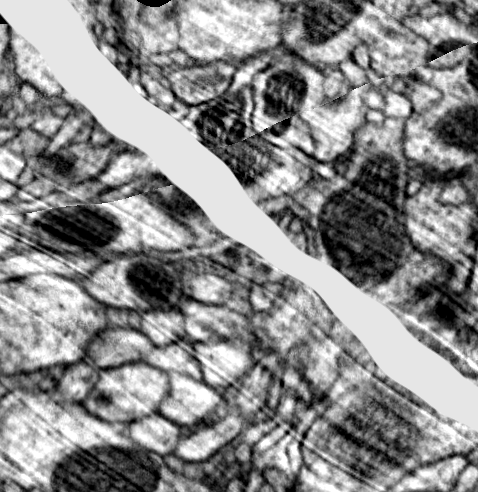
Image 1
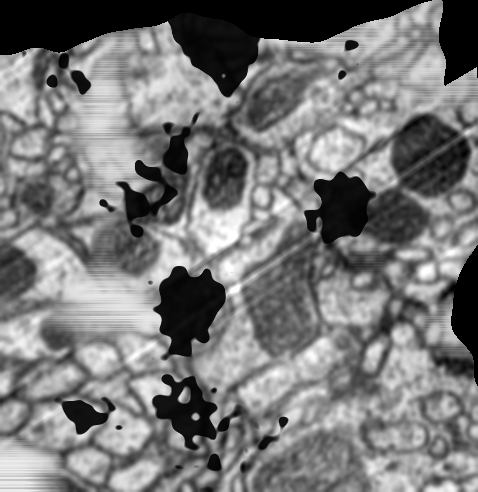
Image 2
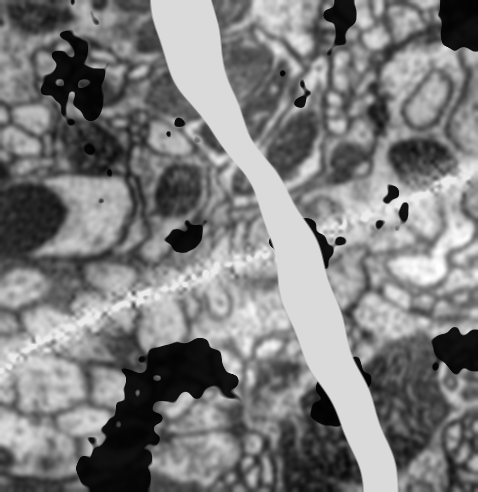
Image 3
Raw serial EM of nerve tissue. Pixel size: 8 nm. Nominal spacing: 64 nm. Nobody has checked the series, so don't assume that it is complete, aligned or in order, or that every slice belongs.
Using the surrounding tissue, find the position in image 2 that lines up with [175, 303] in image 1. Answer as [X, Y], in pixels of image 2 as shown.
[120, 335]

